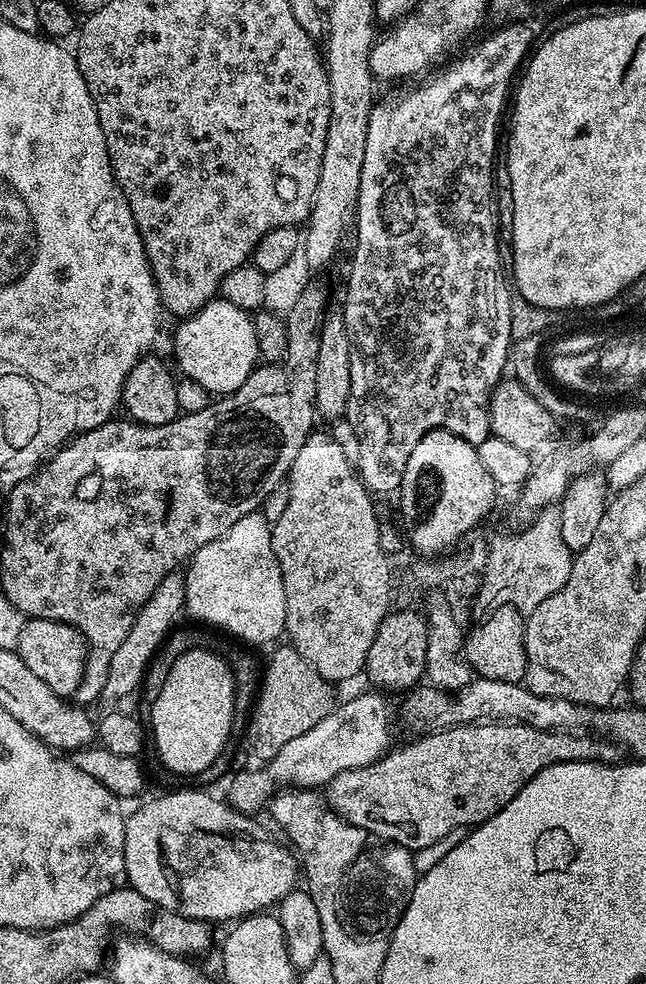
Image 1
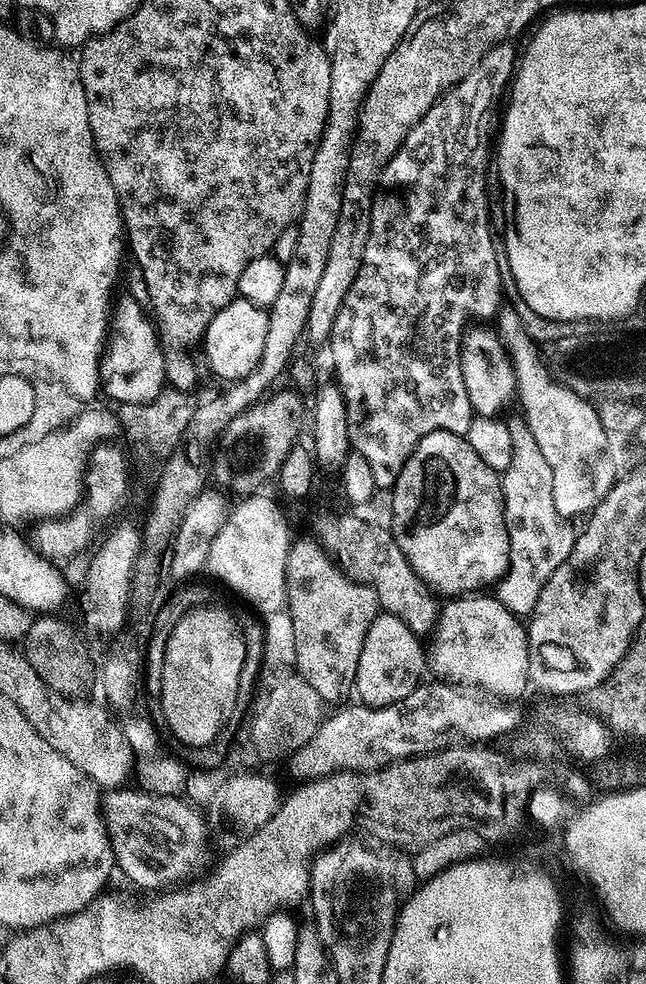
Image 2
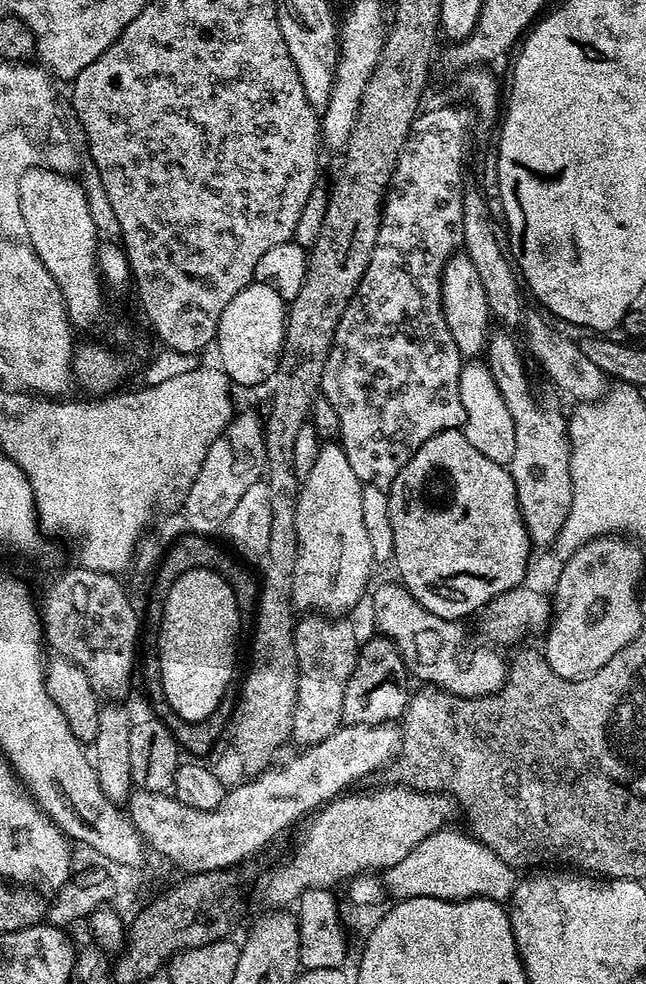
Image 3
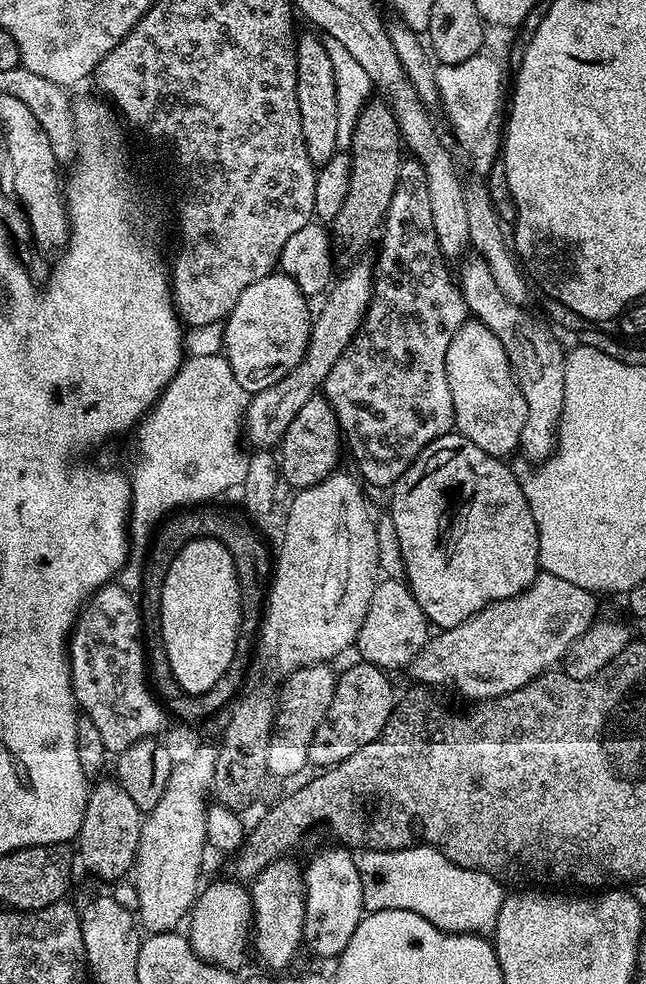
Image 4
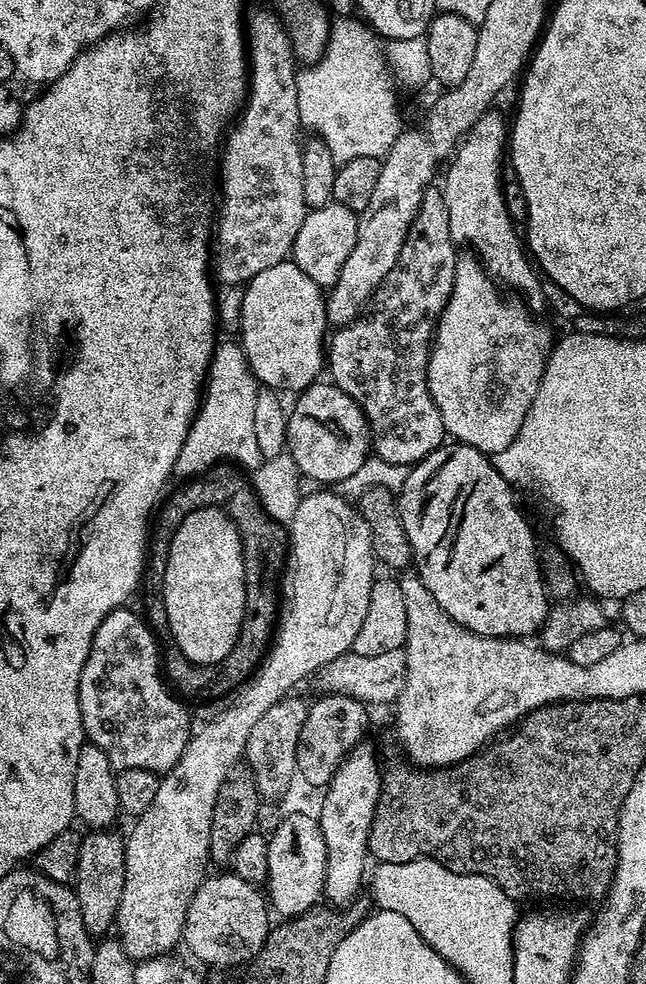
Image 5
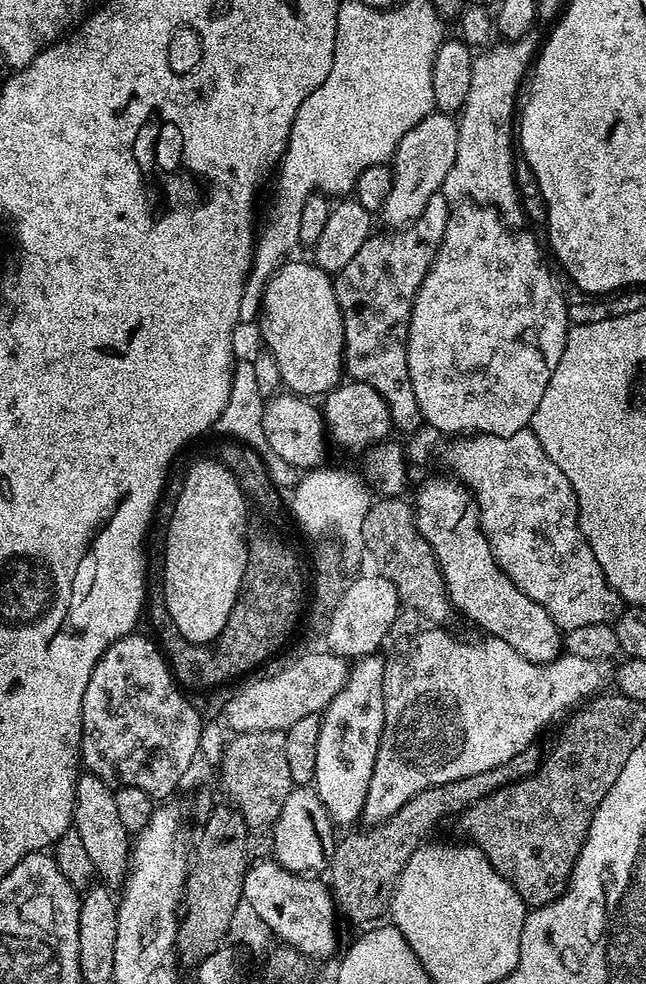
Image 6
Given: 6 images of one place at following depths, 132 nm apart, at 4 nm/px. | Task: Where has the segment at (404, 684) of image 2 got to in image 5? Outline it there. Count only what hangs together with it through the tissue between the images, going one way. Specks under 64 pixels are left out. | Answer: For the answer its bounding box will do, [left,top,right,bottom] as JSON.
[296,694,369,789]

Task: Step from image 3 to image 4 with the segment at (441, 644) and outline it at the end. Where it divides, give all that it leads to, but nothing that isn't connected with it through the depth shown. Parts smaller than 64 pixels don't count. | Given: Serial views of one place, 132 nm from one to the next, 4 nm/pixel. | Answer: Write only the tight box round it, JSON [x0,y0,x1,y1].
[355,578,430,670]

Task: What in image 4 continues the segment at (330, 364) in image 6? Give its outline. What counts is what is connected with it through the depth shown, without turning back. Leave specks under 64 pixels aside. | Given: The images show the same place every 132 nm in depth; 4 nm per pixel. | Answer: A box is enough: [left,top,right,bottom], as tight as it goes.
[222,274,314,394]

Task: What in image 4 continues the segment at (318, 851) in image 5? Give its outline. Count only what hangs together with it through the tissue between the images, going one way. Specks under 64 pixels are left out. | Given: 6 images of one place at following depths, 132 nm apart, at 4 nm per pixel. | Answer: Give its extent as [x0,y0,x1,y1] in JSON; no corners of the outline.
[251,858,304,968]

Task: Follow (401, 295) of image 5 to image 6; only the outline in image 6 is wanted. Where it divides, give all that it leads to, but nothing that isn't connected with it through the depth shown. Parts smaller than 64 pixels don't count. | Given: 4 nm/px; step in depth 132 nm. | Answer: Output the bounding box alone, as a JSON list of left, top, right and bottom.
[332,191,450,433]

